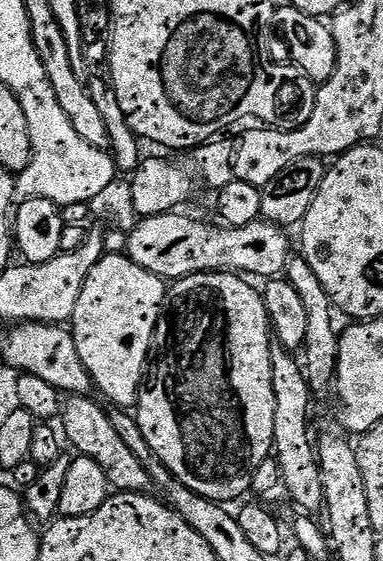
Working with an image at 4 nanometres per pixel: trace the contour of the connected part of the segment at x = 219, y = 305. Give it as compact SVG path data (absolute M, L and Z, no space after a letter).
M230 270L220 272L198 272L194 276L186 276L183 280L177 281L173 285L172 292L178 297L174 300L174 312L178 315L178 321L174 324L174 337L170 340L170 345L166 348L166 353L158 360L158 365L154 368L154 377L147 379L143 387L138 389L138 402L136 413L138 412L138 428L141 439L148 442L148 446L168 466L168 470L184 486L188 486L196 494L200 494L209 500L219 502L230 502L237 496L249 493L252 489L252 478L256 470L260 470L261 464L265 460L271 459L274 449L273 427L276 421L276 393L273 390L272 380L272 350L270 342L272 339L272 325L270 323L270 311L266 309L267 301L249 284L249 279L235 274Z

